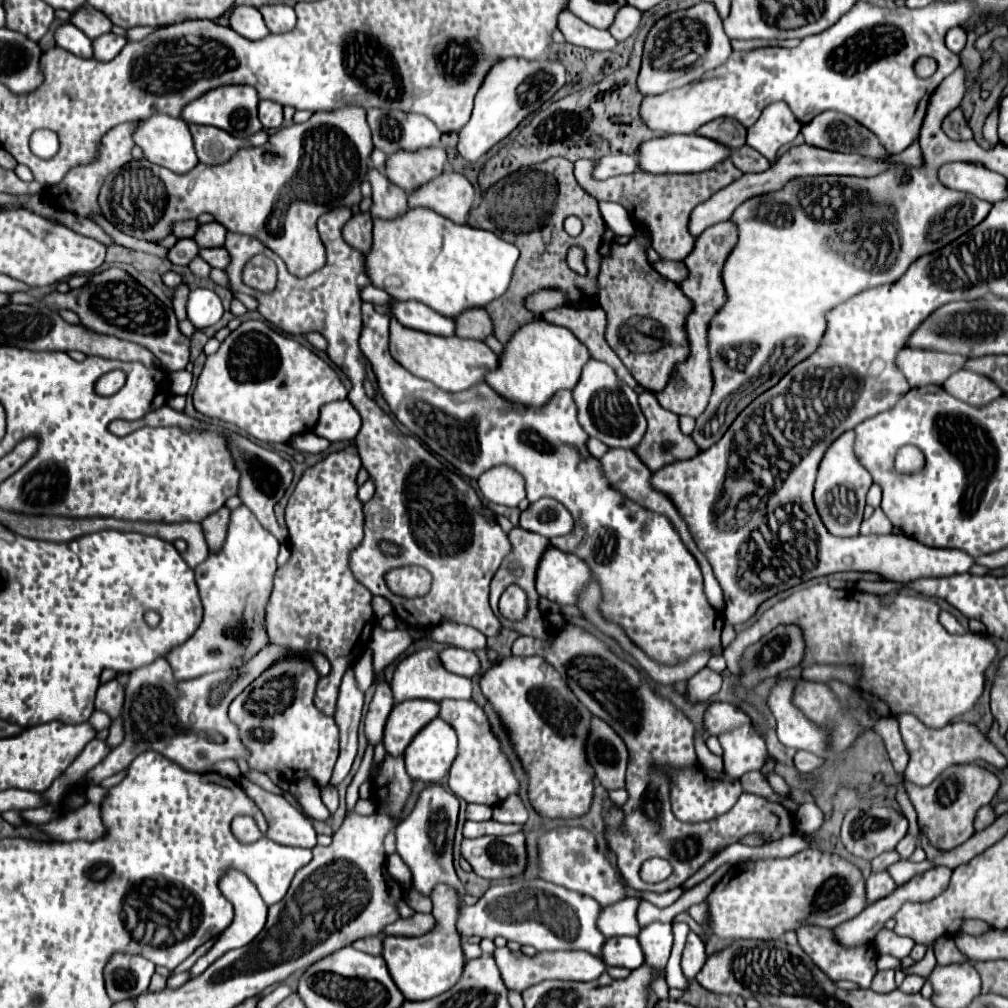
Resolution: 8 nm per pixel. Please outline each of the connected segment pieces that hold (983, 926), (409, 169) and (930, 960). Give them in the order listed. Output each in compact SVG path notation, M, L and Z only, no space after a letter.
M968 920L968 922L964 922L962 930L966 934L970 934L970 936L980 936L980 934L984 934L984 932L988 932L992 928L986 922L982 922L982 920Z
M442 146L420 148L416 152L400 150L386 160L386 176L390 182L410 192L436 178L446 166L446 150Z
M928 948L928 954L920 960L920 962L916 962L914 966L910 966L910 968L902 968L902 972L904 974L920 974L920 976L928 976L930 974L930 970L934 968L934 964L936 964L936 958L932 956L932 948Z

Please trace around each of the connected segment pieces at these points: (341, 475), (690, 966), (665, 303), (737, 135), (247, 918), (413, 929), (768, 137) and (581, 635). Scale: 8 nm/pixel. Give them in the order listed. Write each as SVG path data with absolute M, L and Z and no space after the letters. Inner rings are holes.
M352 444L340 452L326 456L302 474L286 506L286 526L290 532L288 546L292 558L276 570L272 594L266 604L266 632L270 644L286 644L298 650L318 650L330 660L332 670L328 676L322 676L318 680L314 694L314 706L326 716L334 716L340 680L348 666L358 660L362 652L366 652L374 628L374 612L370 606L372 594L352 576L352 570L348 566L352 550L356 550L364 538L362 502L356 498L356 474L360 468L362 464L358 450Z
M690 932L688 940L686 940L686 946L684 946L684 952L682 952L682 972L684 972L684 976L694 978L700 972L700 968L704 966L704 962L706 962L704 942L694 932Z
M642 230L626 244L612 244L610 254L602 258L598 272L598 304L606 312L606 342L632 372L636 382L646 390L660 392L672 368L688 356L688 342L684 332L684 320L692 310L692 302L680 294L678 284L664 280L648 262L646 246L650 240ZM640 320L654 320L658 328L652 334L640 334ZM640 340L650 340L650 344L640 344Z
M718 118L704 124L698 130L700 136L706 136L718 144L724 144L730 150L736 150L746 144L746 128L732 118Z
M230 870L222 880L220 880L220 890L222 894L234 904L234 920L232 924L224 930L222 936L218 936L218 940L214 942L214 946L202 956L198 958L198 962L192 966L192 976L198 976L198 972L204 972L212 962L216 962L220 956L224 956L228 950L232 948L240 948L244 944L250 944L258 934L260 930L264 928L266 924L266 912L268 912L268 906L264 904L264 900L260 898L260 894L256 892L256 886L238 870Z
M414 914L412 918L404 920L396 920L392 924L388 924L388 928L384 928L382 936L392 934L392 936L422 936L426 932L430 932L436 926L436 920L432 914Z
M778 102L764 108L762 116L754 126L748 128L748 146L758 150L764 158L768 152L778 152Z
M568 626L568 634L556 632L550 640L540 640L532 636L520 636L512 646L514 656L542 656L548 660L558 674L568 682L578 700L592 710L594 716L608 722L620 738L626 742L630 760L626 772L626 792L628 800L622 808L624 826L604 828L608 848L616 854L618 872L626 886L634 890L666 892L682 886L694 872L698 872L708 858L714 854L716 846L734 844L740 836L750 832L760 832L764 838L778 840L780 836L792 834L792 816L776 802L770 802L756 794L742 794L740 800L722 816L710 822L686 824L678 822L670 810L668 788L670 780L662 774L662 766L692 766L696 762L696 752L692 744L694 726L690 720L678 712L668 700L660 698L650 690L650 684L642 678L638 670L630 664L618 660L598 638L584 632L582 628ZM648 858L664 858L672 866L672 874L658 884L646 884L640 878L640 866Z

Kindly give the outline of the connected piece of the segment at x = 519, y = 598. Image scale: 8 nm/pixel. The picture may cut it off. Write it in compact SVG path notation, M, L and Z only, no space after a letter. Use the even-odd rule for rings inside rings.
M514 586L510 590L516 590L516 592L504 594L502 614L506 614L508 618L514 618L514 620L520 620L520 618L524 618L524 612L526 612L526 596L524 596L522 590L518 590ZM510 598L512 598L512 602L510 602ZM504 610L510 610L510 612L504 612Z

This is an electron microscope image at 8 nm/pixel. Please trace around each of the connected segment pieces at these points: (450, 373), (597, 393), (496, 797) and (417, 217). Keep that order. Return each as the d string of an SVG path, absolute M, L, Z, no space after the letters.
M396 318L390 320L390 354L410 374L428 380L448 392L468 390L472 384L482 382L488 370L494 370L498 366L498 356L480 340L426 334L402 326Z
M590 358L582 368L580 382L572 390L572 396L578 406L578 422L588 436L598 438L610 448L634 448L642 440L646 432L646 418L638 406L638 396L630 386L620 382L608 364Z
M440 700L438 706L438 716L446 720L458 734L458 754L448 774L450 790L466 802L476 802L484 806L496 806L512 792L518 792L518 780L514 780L512 766L500 752L498 740L492 736L484 710L472 700Z
M408 208L400 218L374 220L372 248L364 254L364 268L374 286L386 290L396 300L418 300L442 316L454 318L464 308L482 308L488 300L502 296L510 284L512 268L518 260L518 248L500 240L496 234L468 224L460 226L428 208Z

